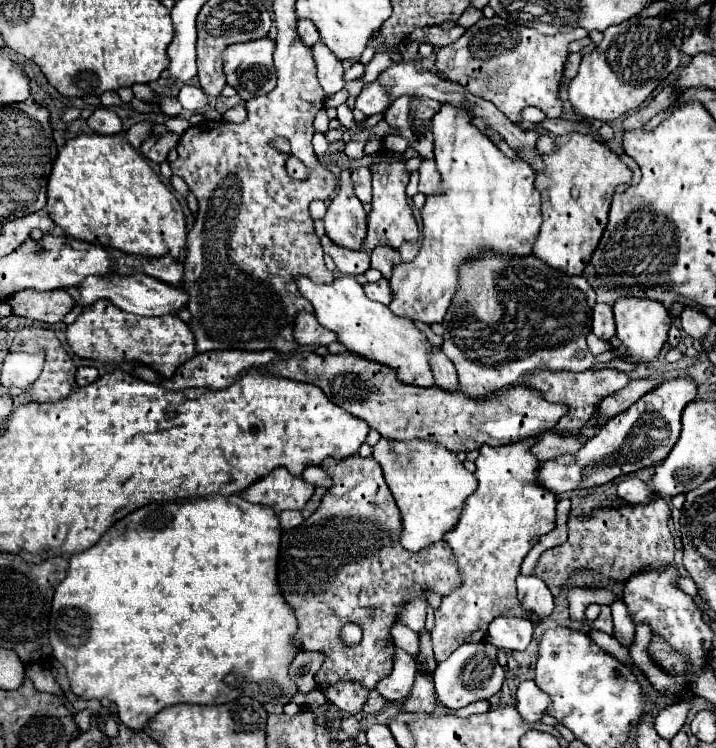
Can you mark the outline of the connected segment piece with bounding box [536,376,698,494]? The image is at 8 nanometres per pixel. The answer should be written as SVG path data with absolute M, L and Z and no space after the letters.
M690 376L664 380L654 390L646 392L646 396L636 400L628 410L610 418L600 432L580 448L580 452L542 462L536 470L536 482L552 494L562 494L576 488L600 486L618 476L654 466L656 460L664 460L672 450L672 444L676 444L680 436L680 414L686 404L696 398L696 392L698 382Z

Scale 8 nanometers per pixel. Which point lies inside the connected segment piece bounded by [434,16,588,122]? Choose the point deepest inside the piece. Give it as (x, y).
(512, 66)

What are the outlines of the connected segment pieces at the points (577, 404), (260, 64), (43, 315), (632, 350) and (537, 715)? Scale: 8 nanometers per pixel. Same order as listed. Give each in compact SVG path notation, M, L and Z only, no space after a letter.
M602 368L602 370L586 370L586 372L532 372L532 376L524 376L524 384L530 388L536 388L544 394L544 398L548 398L550 402L560 402L560 404L568 404L570 412L568 416L560 418L560 424L552 430L552 432L560 432L560 430L568 430L572 434L576 434L592 416L592 412L596 410L596 404L604 398L610 396L612 392L624 388L628 382L628 376L620 370L612 370L612 368Z
M260 38L256 42L246 42L246 44L230 44L224 52L224 74L226 74L226 84L232 86L240 98L242 104L238 104L238 108L230 108L222 114L222 120L240 124L246 120L246 108L244 102L250 98L256 98L260 94L270 92L276 86L276 74L274 74L274 64L272 64L272 54L274 54L274 42L270 38Z
M20 290L8 298L8 304L12 306L12 314L46 324L64 320L72 310L72 298L66 290Z
M620 298L620 300L616 300L612 310L614 310L614 318L616 318L616 338L626 348L628 362L630 364L652 362L660 354L660 350L668 338L668 330L672 326L668 310L660 302L648 300L648 298Z
M526 680L516 692L516 710L526 722L538 722L548 708L548 694L542 692L534 680Z

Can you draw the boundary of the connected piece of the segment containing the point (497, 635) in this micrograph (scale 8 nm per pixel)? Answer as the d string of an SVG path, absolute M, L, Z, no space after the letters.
M496 618L488 626L488 642L502 650L526 650L532 640L532 622L528 618Z

